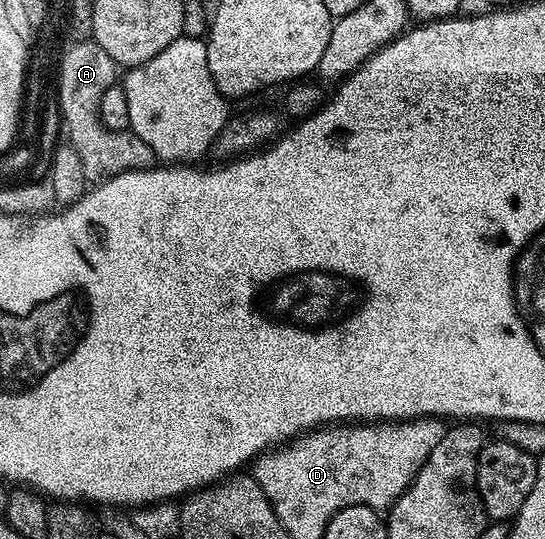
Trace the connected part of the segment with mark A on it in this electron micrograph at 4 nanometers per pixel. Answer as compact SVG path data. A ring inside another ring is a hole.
M92 40L75 42L68 48L70 50L61 58L61 87L58 88L57 94L61 97L61 118L65 121L66 128L69 129L67 142L79 154L87 178L104 180L128 170L150 169L155 159L151 148L147 148L147 144L143 144L139 136L135 136L129 130L109 130L99 120L99 100L103 100L103 92L107 92L107 88L114 86L119 78L117 62L111 60L111 56L107 56L107 52L103 52L103 48L99 48L99 44Z

